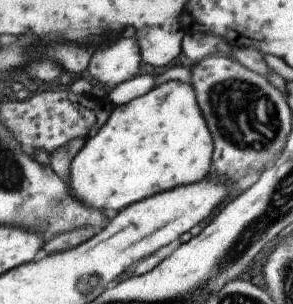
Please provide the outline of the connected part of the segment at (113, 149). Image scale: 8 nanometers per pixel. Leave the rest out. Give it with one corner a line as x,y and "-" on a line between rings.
177,81
163,82
125,104
112,106
97,132
87,138
70,159
66,182
68,194
85,206
118,211
129,203
209,176
211,153
212,140
196,105
191,85

